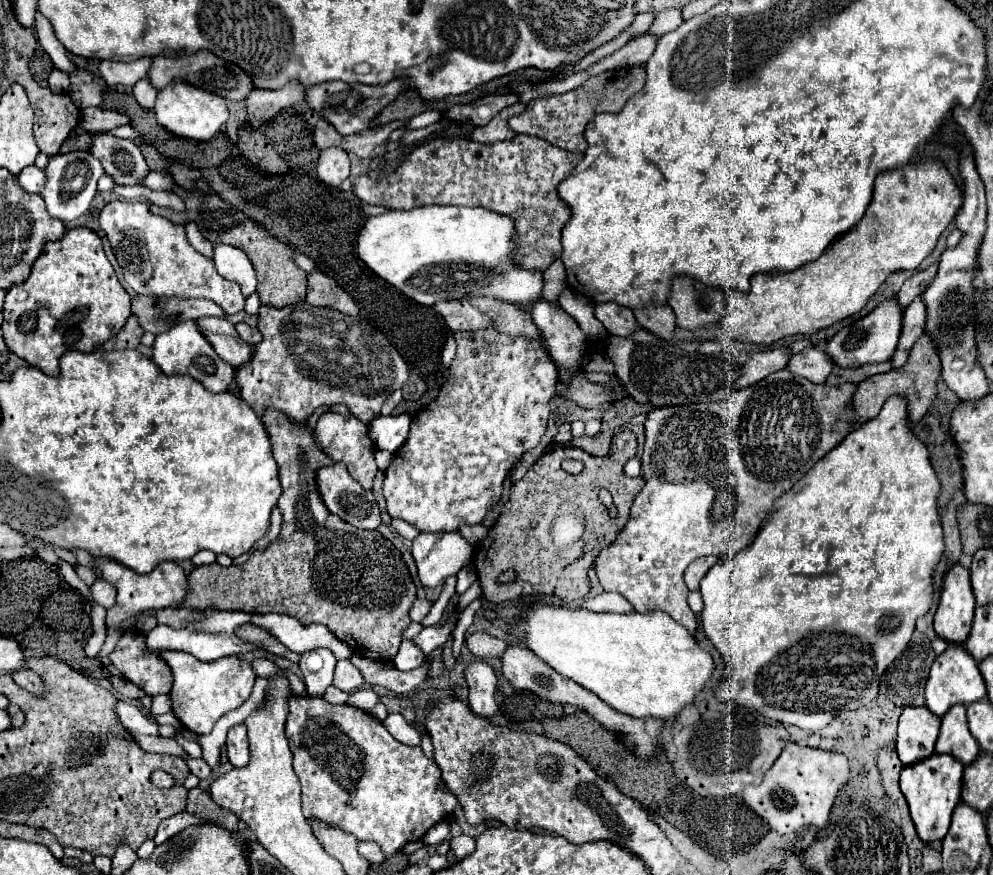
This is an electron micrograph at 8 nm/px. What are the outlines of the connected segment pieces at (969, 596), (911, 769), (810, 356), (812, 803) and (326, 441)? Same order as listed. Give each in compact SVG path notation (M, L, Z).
M960 562L954 564L944 580L938 610L934 616L934 630L946 642L962 644L968 638L976 600L970 584L970 570Z
M930 754L916 764L908 764L900 772L900 790L908 800L912 820L916 824L916 832L924 842L944 838L950 828L950 818L960 802L960 788L962 788L962 770L964 766L954 756L944 754Z
M810 346L810 348L804 348L802 352L794 354L786 368L794 376L808 378L814 384L824 384L828 374L832 372L834 364L832 364L832 360L824 352L820 352L818 348Z
M788 744L776 764L766 772L760 786L744 788L744 802L762 816L778 834L792 834L802 826L824 828L838 792L850 778L848 758L844 754L820 748Z
M324 412L314 428L314 438L316 444L334 460L334 462L344 462L350 476L360 482L366 490L372 488L372 480L378 472L378 466L374 462L374 452L376 446L372 444L370 436L368 436L368 426L360 424L360 420L356 420L354 416L340 416L334 412Z

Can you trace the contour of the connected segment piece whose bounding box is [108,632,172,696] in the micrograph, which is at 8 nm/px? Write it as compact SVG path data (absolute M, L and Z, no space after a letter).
M124 632L116 644L116 648L112 650L112 654L108 656L110 662L118 668L118 672L132 684L136 684L140 690L144 690L148 696L156 696L156 694L168 694L172 688L172 672L168 668L168 664L164 664L162 658L158 658L156 654L148 652L146 648L146 638L142 632Z

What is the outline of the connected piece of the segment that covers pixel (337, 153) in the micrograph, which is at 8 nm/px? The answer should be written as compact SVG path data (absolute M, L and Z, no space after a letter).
M326 148L326 150L322 150L318 166L316 166L316 172L318 172L318 178L326 186L330 186L330 188L340 186L348 178L348 174L350 174L348 154L344 150L340 150L340 148Z

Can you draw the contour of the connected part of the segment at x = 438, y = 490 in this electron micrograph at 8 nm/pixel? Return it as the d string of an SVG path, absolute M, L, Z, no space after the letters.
M494 328L490 330L476 330L476 332L468 332L468 330L460 330L454 332L458 350L456 350L456 358L450 364L450 376L448 380L442 384L438 398L426 408L422 410L412 422L410 422L410 432L408 432L408 440L404 442L404 446L394 454L392 464L388 466L388 470L384 472L384 484L382 484L382 492L386 498L386 510L392 518L400 518L406 520L408 524L416 526L422 532L452 532L458 530L464 524L480 524L486 514L492 510L492 506L496 506L496 502L500 500L502 494L502 482L508 476L510 468L516 464L516 460L528 452L530 448L538 446L540 438L546 432L548 420L550 420L550 400L556 394L556 384L558 384L558 370L556 364L552 362L546 346L542 340L534 340L534 338L526 338L526 336L508 336L502 334Z

